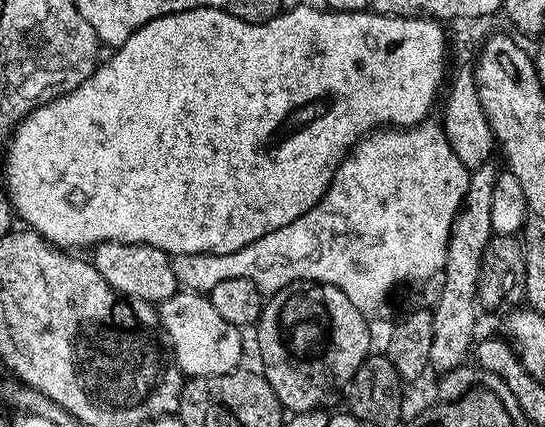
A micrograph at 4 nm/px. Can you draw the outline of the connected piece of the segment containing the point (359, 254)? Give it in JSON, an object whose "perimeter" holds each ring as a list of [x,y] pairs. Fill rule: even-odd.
{"perimeter":[[[428,119],[421,125],[384,127],[368,133],[366,137],[359,138],[337,167],[335,178],[331,180],[331,186],[327,188],[327,194],[313,208],[305,211],[305,215],[293,219],[293,223],[285,223],[285,227],[281,227],[277,231],[273,231],[269,235],[249,243],[249,247],[241,247],[241,251],[226,253],[225,255],[198,253],[197,255],[175,257],[173,271],[179,277],[180,286],[184,290],[207,295],[210,294],[213,287],[217,287],[217,283],[221,283],[224,279],[241,277],[253,282],[264,295],[270,295],[279,289],[284,289],[286,285],[292,285],[294,281],[320,281],[345,291],[345,295],[349,295],[349,303],[353,303],[353,307],[360,309],[364,315],[372,315],[371,313],[377,312],[386,303],[387,295],[392,291],[393,287],[401,284],[402,281],[423,281],[433,276],[434,273],[435,276],[442,274],[443,265],[447,262],[447,244],[451,235],[451,225],[455,222],[456,215],[459,214],[459,208],[463,206],[463,200],[467,198],[467,188],[471,182],[471,173],[454,153],[453,147],[450,146],[449,139],[444,133],[444,126],[439,123],[434,125],[433,122],[434,120]]]}

